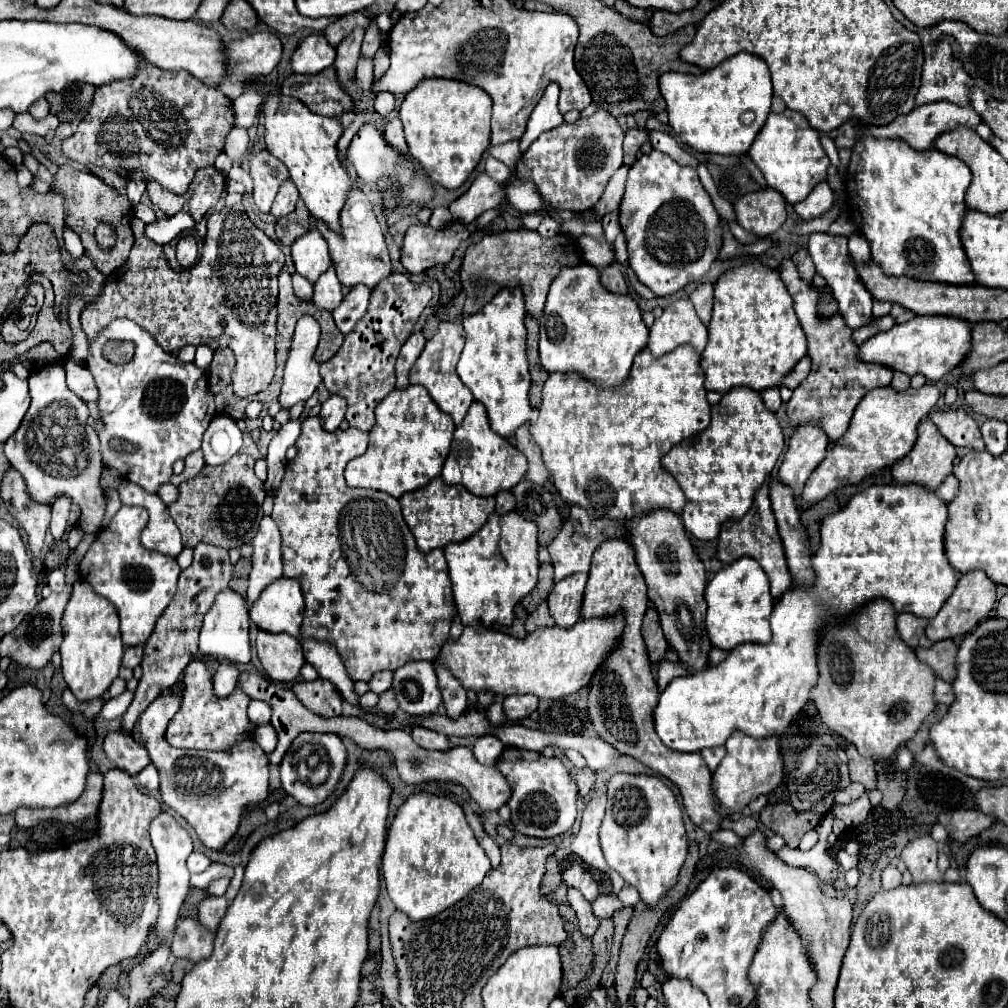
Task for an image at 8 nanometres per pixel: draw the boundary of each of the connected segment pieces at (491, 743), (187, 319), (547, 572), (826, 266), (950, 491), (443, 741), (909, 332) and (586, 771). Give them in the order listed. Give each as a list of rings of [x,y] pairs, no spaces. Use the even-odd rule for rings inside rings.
[[[479,736],[473,744],[475,758],[485,766],[495,766],[503,752],[503,744],[495,736]]]
[[[243,204],[225,206],[225,208],[219,210],[217,218],[215,218],[215,212],[213,212],[213,214],[209,216],[209,220],[207,220],[207,236],[205,236],[205,242],[203,242],[203,254],[201,254],[201,260],[199,260],[193,268],[189,268],[189,270],[175,272],[175,270],[169,266],[169,262],[167,262],[167,258],[165,258],[165,254],[163,254],[163,246],[161,246],[161,244],[155,244],[153,240],[149,240],[143,235],[145,226],[146,224],[143,221],[138,218],[133,218],[132,230],[135,242],[133,250],[131,250],[131,256],[127,258],[127,262],[125,262],[123,266],[119,266],[115,272],[111,272],[111,274],[107,276],[105,286],[103,286],[103,290],[99,292],[99,296],[83,308],[83,312],[81,312],[81,324],[83,324],[83,330],[85,330],[87,338],[95,338],[95,336],[89,336],[89,334],[99,332],[103,326],[107,326],[107,322],[109,322],[111,318],[131,318],[133,322],[137,322],[139,326],[143,326],[143,330],[147,330],[147,332],[157,340],[157,344],[159,344],[165,352],[175,352],[175,350],[179,350],[179,348],[183,348],[183,346],[187,346],[187,344],[193,344],[193,346],[207,344],[211,350],[219,350],[219,348],[229,348],[229,350],[233,350],[233,354],[235,354],[235,362],[237,362],[237,364],[235,364],[235,372],[233,372],[233,390],[235,390],[235,394],[241,396],[241,398],[245,398],[245,396],[253,396],[253,394],[265,390],[265,388],[269,386],[269,382],[273,380],[273,372],[275,372],[277,276],[279,276],[279,272],[281,272],[281,268],[283,268],[283,264],[285,264],[285,254],[281,252],[281,248],[279,248],[271,238],[267,238],[267,236],[265,236],[265,234],[263,234],[253,222],[249,222],[249,218],[247,218],[245,212],[243,212]]]
[[[541,564],[541,568],[539,568],[539,582],[537,582],[535,590],[531,594],[527,594],[527,598],[521,600],[521,606],[527,612],[533,612],[541,602],[547,600],[553,584],[555,584],[553,582],[553,566],[551,564]]]
[[[811,234],[809,254],[815,262],[817,272],[827,280],[827,286],[831,288],[831,292],[833,292],[837,304],[839,304],[839,312],[841,312],[845,324],[851,326],[853,330],[867,326],[873,320],[871,318],[873,316],[873,312],[871,312],[873,298],[865,290],[859,276],[855,274],[855,266],[851,262],[851,256],[849,256],[849,250],[847,250],[847,238],[845,236],[831,236],[831,234]]]
[[[947,476],[947,480],[935,490],[935,494],[943,500],[943,502],[951,502],[951,498],[955,498],[955,494],[959,492],[959,482],[955,482],[955,476]]]
[[[413,728],[411,736],[415,738],[415,742],[421,748],[447,750],[447,736],[445,734],[437,734],[437,732],[431,732],[431,730],[425,730],[425,728]]]
[[[915,316],[905,324],[895,324],[887,332],[879,332],[863,342],[859,360],[867,364],[881,364],[907,376],[923,374],[927,380],[939,380],[961,364],[971,348],[971,328],[965,320],[955,316]]]
[[[587,766],[585,768],[573,768],[571,778],[575,780],[581,796],[587,796],[589,790],[593,788],[593,784],[595,784],[595,772],[591,768],[587,768]]]

